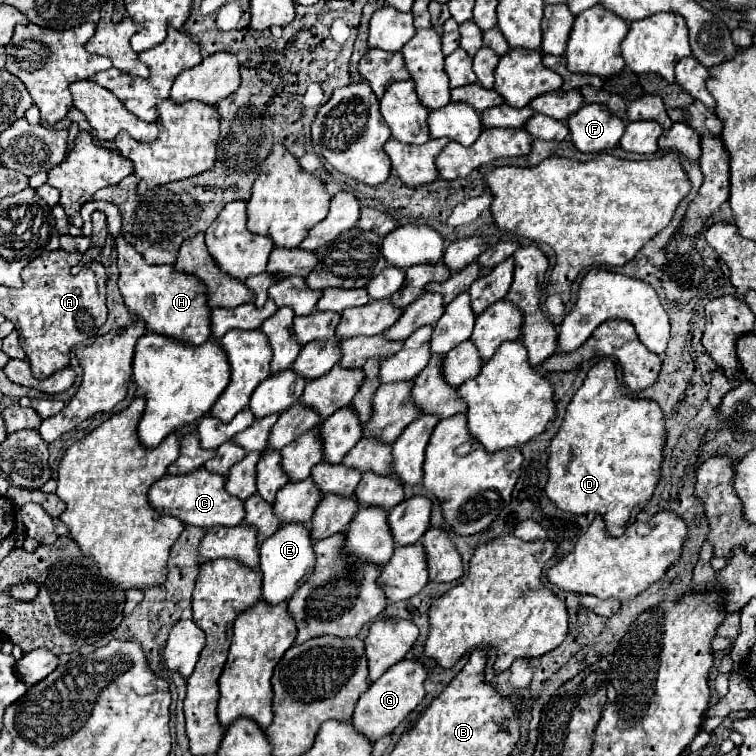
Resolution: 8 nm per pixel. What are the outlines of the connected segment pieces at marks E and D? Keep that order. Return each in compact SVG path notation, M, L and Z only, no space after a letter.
M281 526L269 536L261 548L261 572L263 572L263 600L267 604L281 604L309 578L315 566L315 550L311 542L311 530L307 526Z
M603 358L599 364L595 364L589 370L583 386L577 390L571 404L567 406L563 426L559 428L557 436L551 440L549 462L547 462L549 480L545 492L549 500L565 512L601 514L605 518L607 534L619 536L627 528L627 522L631 522L631 514L647 506L647 502L655 492L655 486L661 480L665 440L667 440L667 430L665 430L665 418L659 404L647 398L625 394L617 380L615 362L611 358Z

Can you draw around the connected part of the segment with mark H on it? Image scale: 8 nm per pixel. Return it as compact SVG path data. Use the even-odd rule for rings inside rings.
M111 230L117 242L117 266L119 266L119 290L125 298L129 312L143 318L147 330L159 332L163 336L191 342L195 346L203 344L211 336L211 308L207 304L207 288L193 274L175 270L173 264L147 264L135 248L119 236L119 230Z

